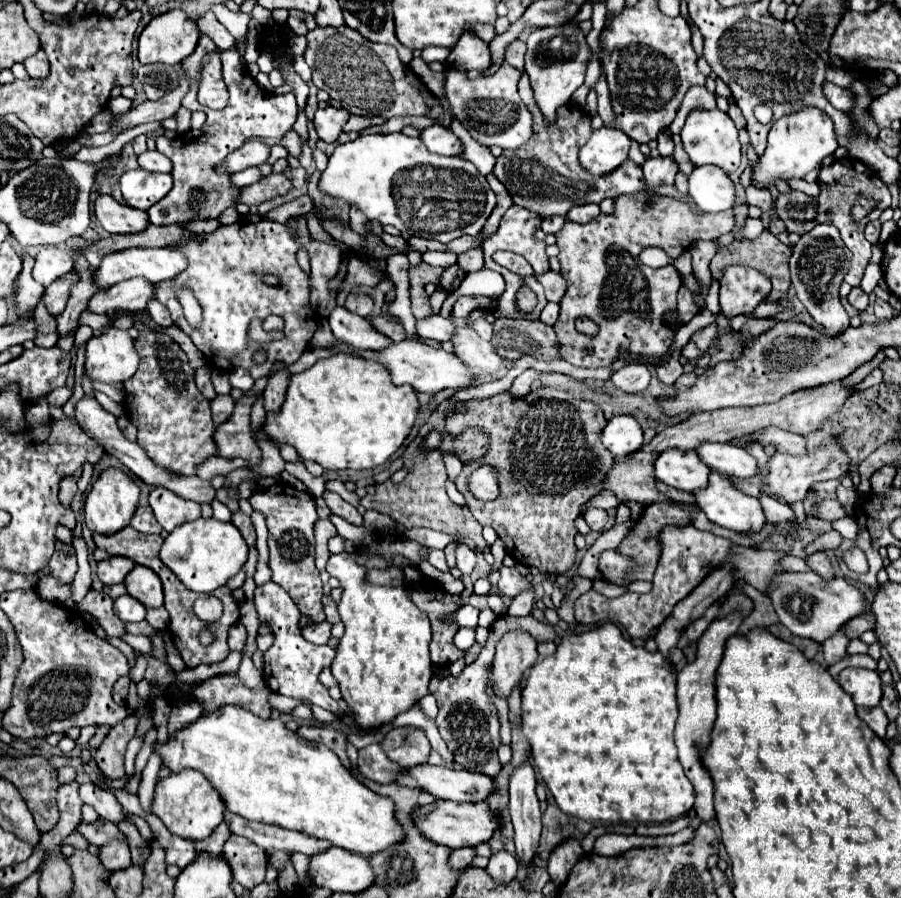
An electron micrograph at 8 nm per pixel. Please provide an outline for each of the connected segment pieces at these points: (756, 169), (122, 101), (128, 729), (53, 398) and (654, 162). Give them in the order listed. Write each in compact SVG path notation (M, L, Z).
M805 108L795 114L783 116L773 124L769 130L769 144L759 156L759 162L753 166L751 180L759 188L769 188L775 184L775 180L791 180L791 178L805 178L811 170L821 166L821 160L829 154L835 154L837 142L833 132L833 122L829 116L825 116L817 108Z
M117 96L117 98L111 98L109 100L109 108L113 114L125 114L131 110L131 100L129 98L123 98L123 96Z
M133 716L111 726L103 744L93 754L103 776L107 776L107 778L123 778L125 776L123 756L125 756L127 742L135 736L135 728L137 728L137 720Z
M63 386L63 388L55 388L53 392L49 392L47 402L49 402L49 406L63 406L63 404L71 398L71 394L73 394L73 390L67 388L67 386Z
M647 158L647 162L643 164L643 176L645 176L645 186L647 192L653 194L657 186L663 184L673 184L675 174L677 174L677 162L673 158Z

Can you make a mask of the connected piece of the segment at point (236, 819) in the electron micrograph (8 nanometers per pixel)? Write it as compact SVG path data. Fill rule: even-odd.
M229 810L223 812L223 818L225 818L225 824L229 826L229 830L233 834L255 842L265 852L289 850L289 852L303 852L307 856L313 856L313 854L323 852L331 846L331 842L317 840L317 838L305 836L305 834L295 832L295 830L285 830L281 826L267 826L261 822L245 820L239 814L233 814Z

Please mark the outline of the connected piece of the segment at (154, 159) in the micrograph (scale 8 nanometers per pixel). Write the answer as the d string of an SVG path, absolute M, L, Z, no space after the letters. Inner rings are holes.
M147 150L147 152L143 152L141 156L137 156L137 162L139 162L139 166L141 168L145 168L145 170L149 170L149 172L171 172L171 162L169 162L169 158L165 158L161 152L151 152L151 150Z

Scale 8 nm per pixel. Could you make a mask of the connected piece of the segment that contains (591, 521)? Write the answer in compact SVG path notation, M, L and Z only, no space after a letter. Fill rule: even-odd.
M593 508L593 510L585 512L583 518L587 520L589 528L597 530L597 532L601 532L605 528L605 524L607 524L607 512L603 508Z

